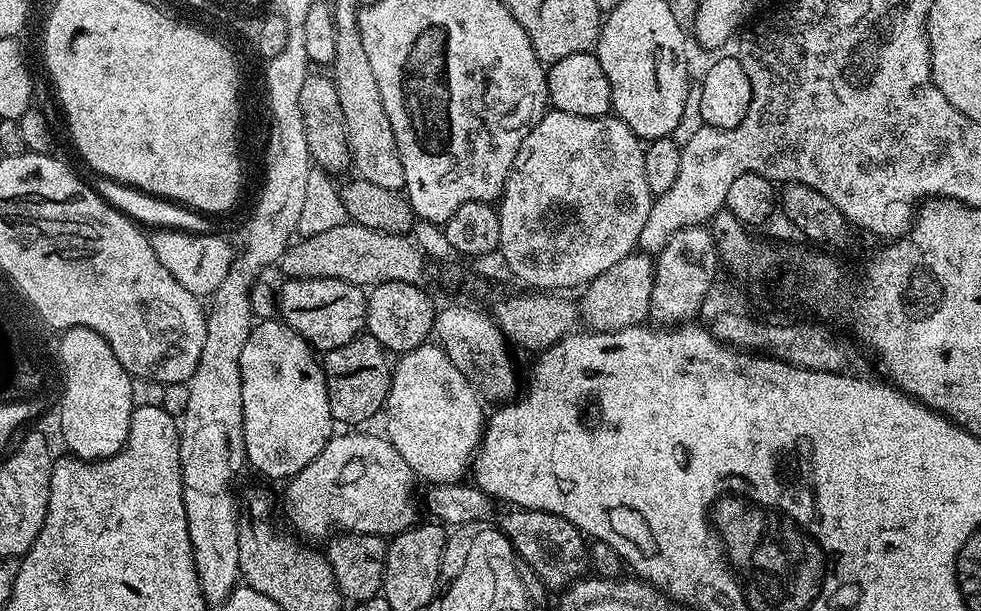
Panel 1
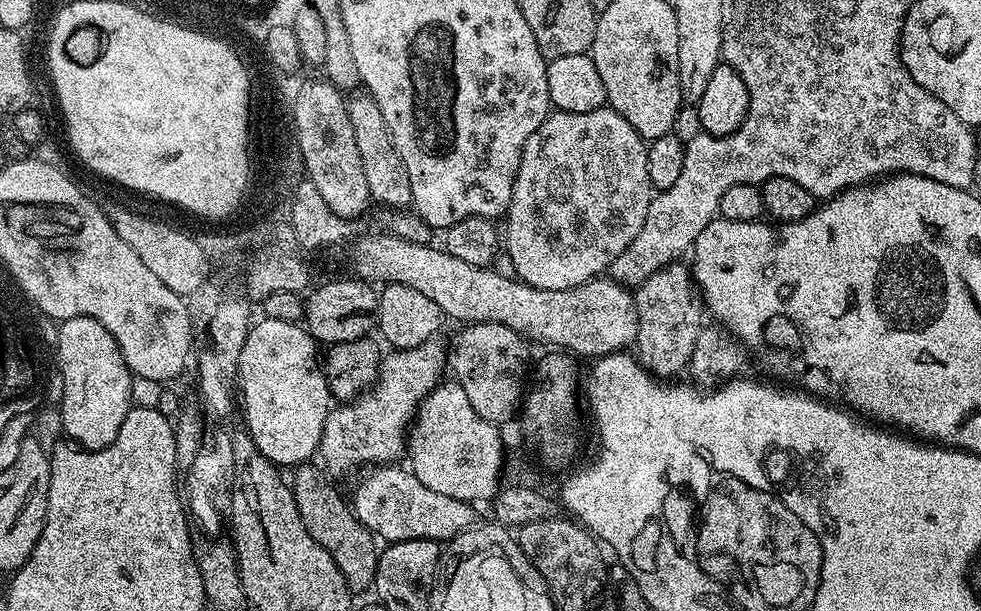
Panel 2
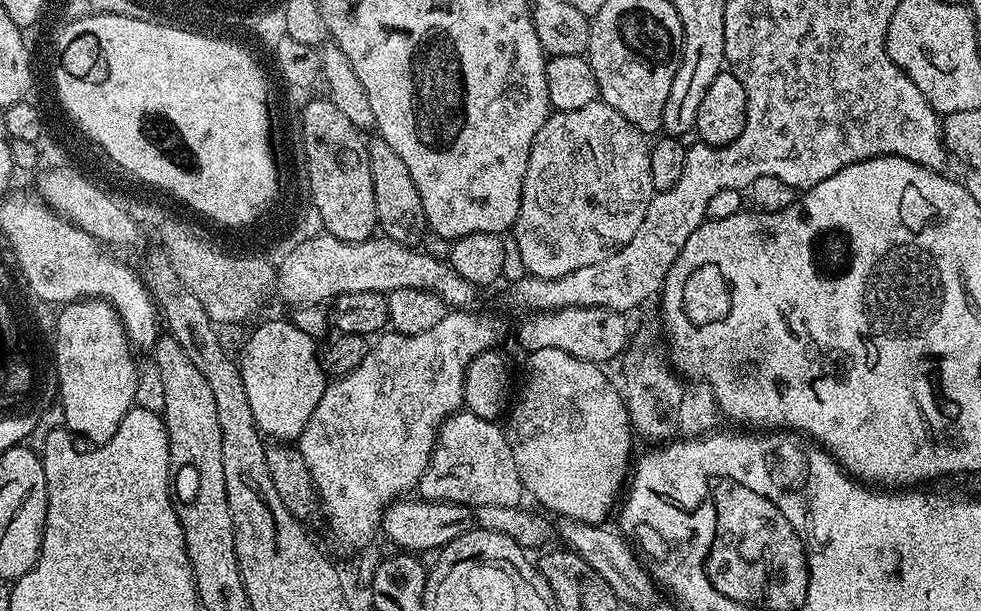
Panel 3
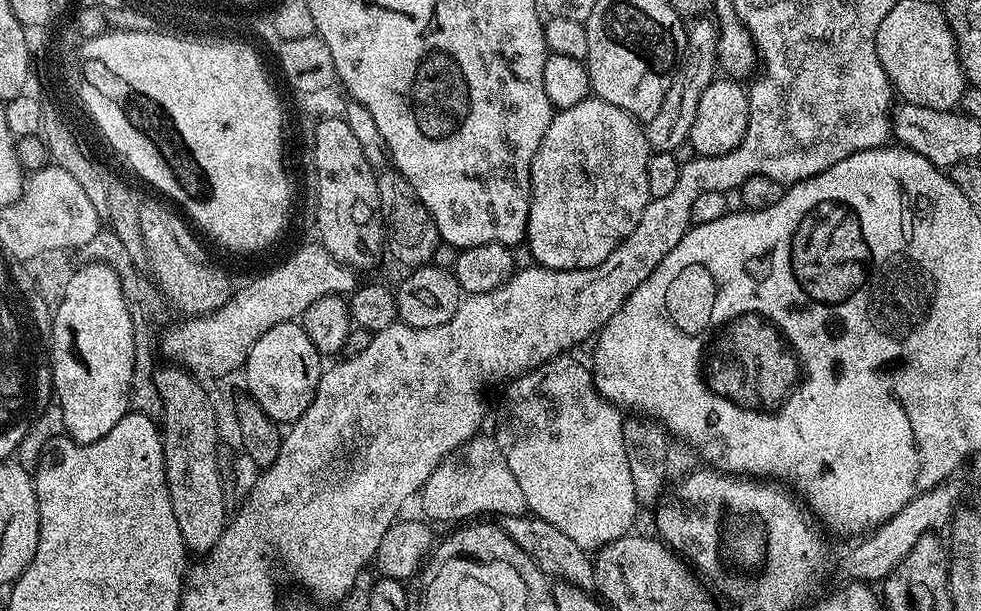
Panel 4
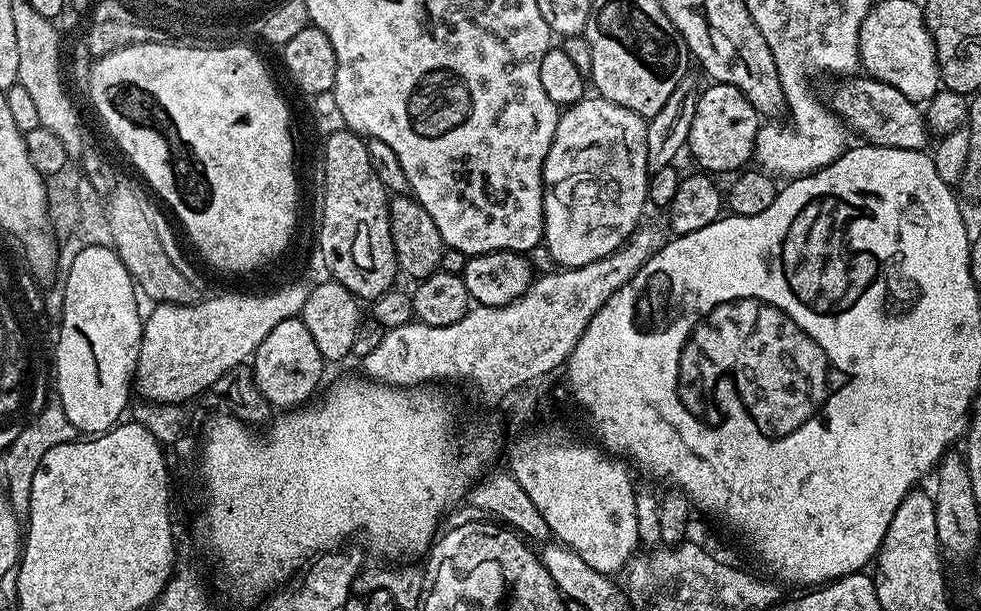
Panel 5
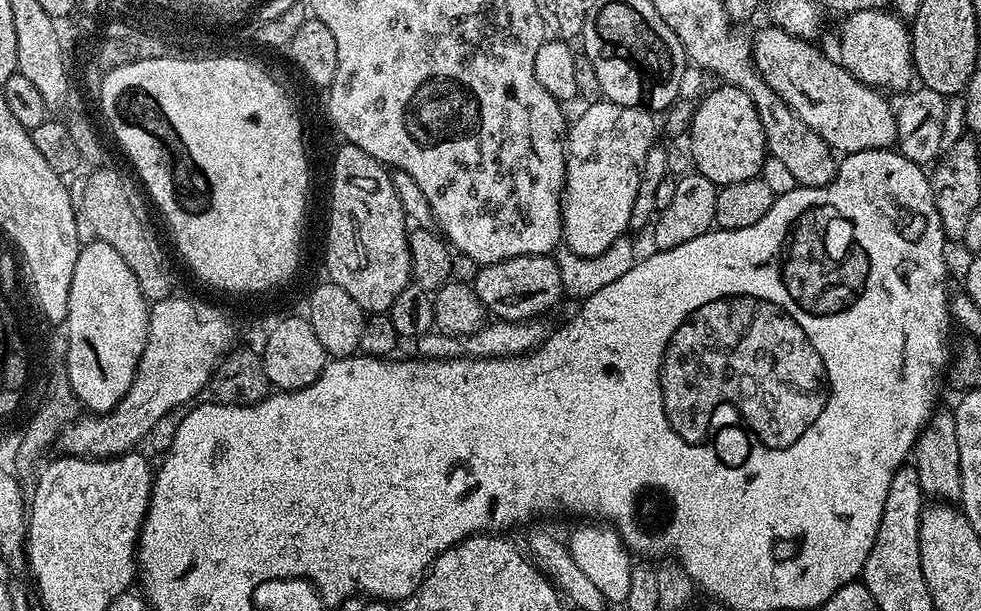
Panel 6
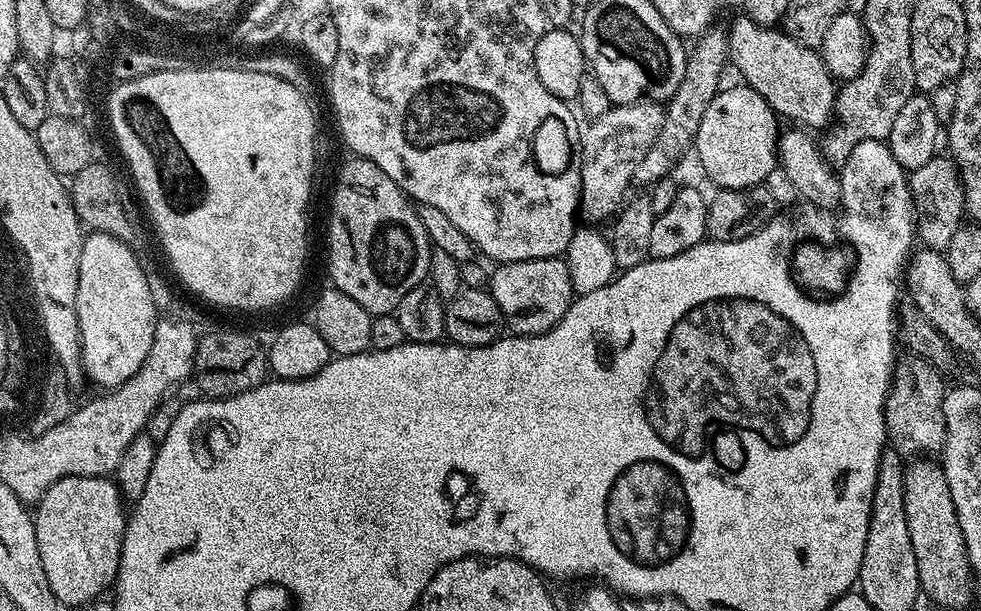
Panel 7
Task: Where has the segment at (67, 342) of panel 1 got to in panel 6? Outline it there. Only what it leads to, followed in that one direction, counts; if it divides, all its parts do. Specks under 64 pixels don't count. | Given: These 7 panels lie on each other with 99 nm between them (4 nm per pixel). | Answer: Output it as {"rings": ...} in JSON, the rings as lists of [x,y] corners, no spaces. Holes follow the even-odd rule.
{"rings":[[[95,238],[89,239],[81,247],[78,262],[74,262],[74,278],[70,282],[70,302],[68,303],[67,330],[72,333],[72,341],[68,344],[67,374],[70,378],[72,392],[81,405],[84,404],[89,413],[109,412],[130,390],[134,382],[134,374],[138,362],[142,358],[142,350],[148,341],[149,301],[144,299],[138,286],[138,278],[122,262],[122,254],[114,250],[106,242]]]}

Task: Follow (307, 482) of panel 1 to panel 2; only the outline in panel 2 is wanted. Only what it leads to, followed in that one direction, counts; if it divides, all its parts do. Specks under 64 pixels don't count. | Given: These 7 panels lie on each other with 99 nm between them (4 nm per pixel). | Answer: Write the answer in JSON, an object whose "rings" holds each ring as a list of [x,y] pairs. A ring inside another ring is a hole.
{"rings":[[[400,466],[369,467],[363,473],[365,476],[357,482],[352,496],[350,495],[352,512],[371,530],[373,536],[384,542],[397,540],[447,542],[477,523],[478,517],[472,509],[475,507],[469,501],[437,494],[427,486],[422,486],[422,482],[418,482],[416,475],[407,467],[396,467]]]}

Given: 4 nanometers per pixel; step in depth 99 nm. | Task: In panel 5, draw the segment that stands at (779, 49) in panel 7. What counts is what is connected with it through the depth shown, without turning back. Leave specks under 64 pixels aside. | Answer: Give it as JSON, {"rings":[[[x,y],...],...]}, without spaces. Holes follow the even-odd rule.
{"rings":[[[853,74],[837,84],[840,85],[832,92],[830,107],[855,135],[857,132],[867,143],[883,148],[924,150],[929,147],[928,121],[917,101],[906,98],[906,94],[894,90],[894,86],[886,86],[886,82],[873,80],[867,74]]]}

